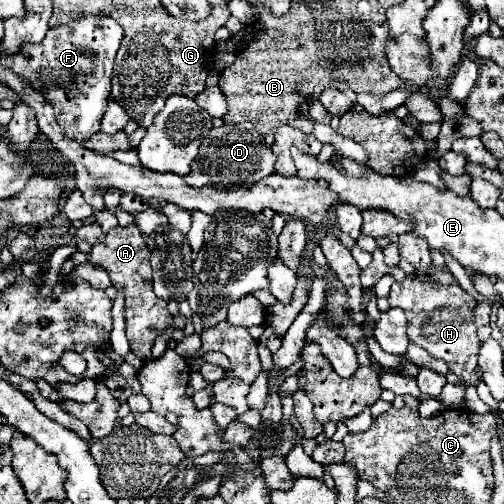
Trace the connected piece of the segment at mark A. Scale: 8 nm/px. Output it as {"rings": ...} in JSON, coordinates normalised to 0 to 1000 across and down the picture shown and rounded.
{"rings":[[[270,444],[214,460],[210,472],[198,484],[190,484],[183,492],[183,500],[175,504],[175,524],[210,536],[218,556],[222,556],[222,567],[250,595],[250,603],[246,603],[250,667],[254,667],[262,698],[278,714],[302,714],[302,687],[306,687],[310,667],[325,651],[333,651],[333,643],[341,639],[341,627],[329,611],[329,599],[317,595],[302,575],[302,560],[306,560],[302,544],[306,540],[302,540],[302,528],[298,528],[298,508],[302,508],[302,500],[298,500],[294,484],[282,472],[282,460],[274,456]]]}

